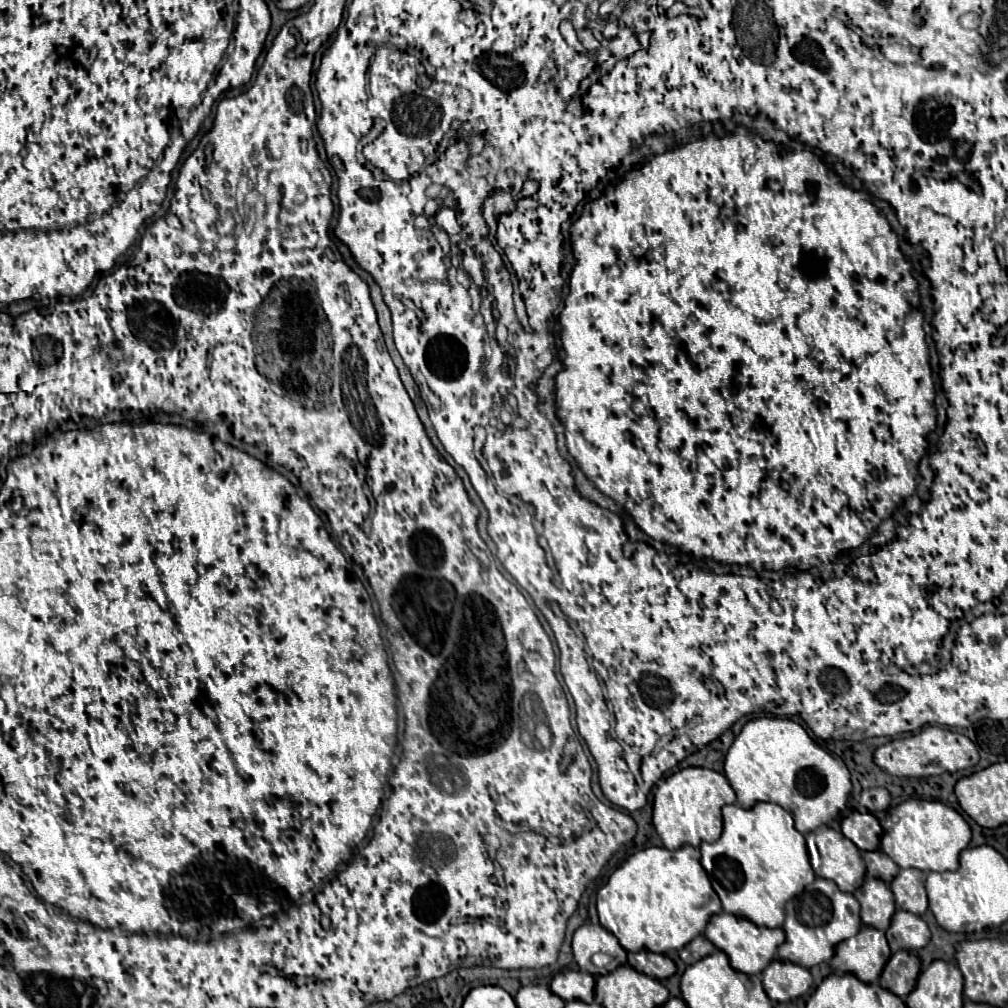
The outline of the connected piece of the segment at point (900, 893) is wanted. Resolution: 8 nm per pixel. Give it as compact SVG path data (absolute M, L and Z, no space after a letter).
M901 869L891 883L897 909L923 915L927 911L927 893L925 893L925 873L919 869Z

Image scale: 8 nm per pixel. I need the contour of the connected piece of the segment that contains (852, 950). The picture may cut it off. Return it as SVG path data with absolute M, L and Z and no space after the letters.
M865 925L855 937L837 945L831 963L839 973L853 973L865 983L875 983L891 955L885 933Z

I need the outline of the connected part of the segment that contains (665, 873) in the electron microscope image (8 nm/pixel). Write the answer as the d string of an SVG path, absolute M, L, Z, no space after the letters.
M683 845L675 851L665 847L649 847L631 855L607 881L607 885L597 893L597 911L599 923L611 931L625 951L653 951L653 953L669 953L683 949L691 939L701 935L707 927L707 919L711 915L721 913L721 901L711 887L707 871L703 871L699 849L691 845Z

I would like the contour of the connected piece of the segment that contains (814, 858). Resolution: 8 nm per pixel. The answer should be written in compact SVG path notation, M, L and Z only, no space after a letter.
M819 827L813 831L814 837L806 836L806 845L809 853L810 863L818 877L831 879L837 883L841 891L853 893L863 885L865 879L865 861L861 857L861 851L853 841L849 841L843 833L835 831L831 827Z

